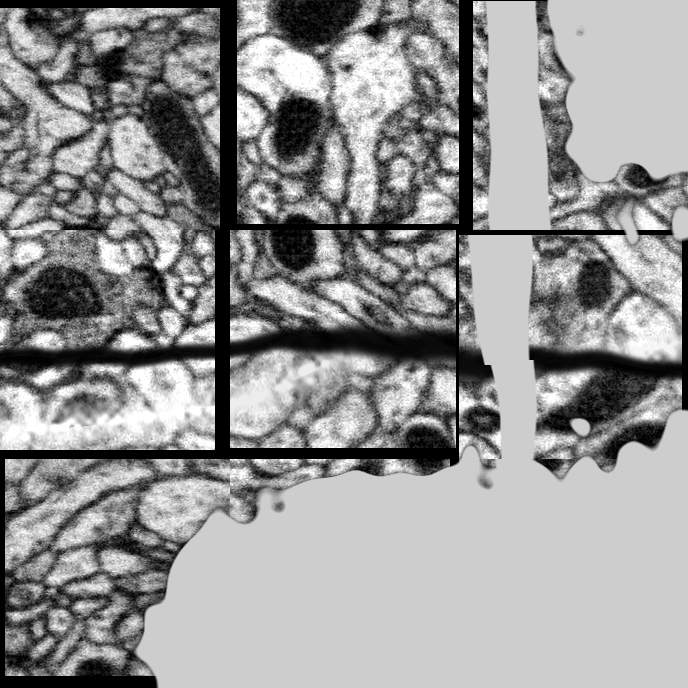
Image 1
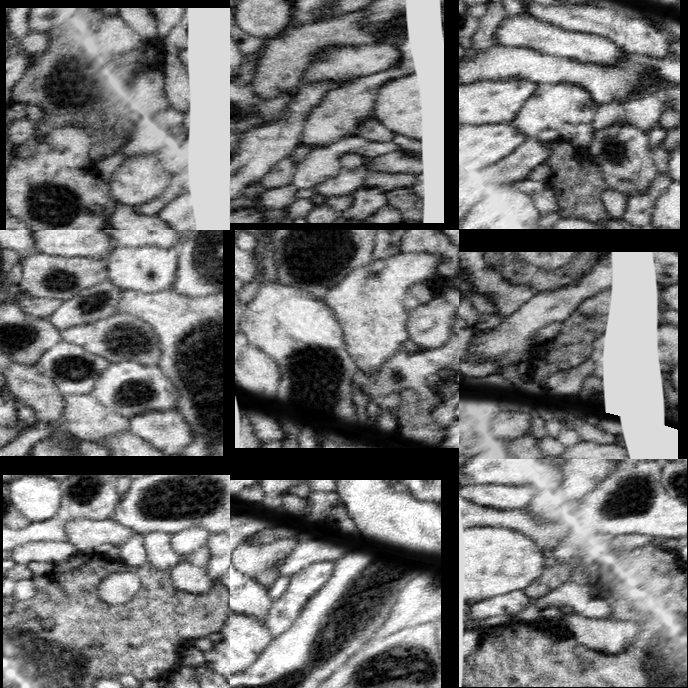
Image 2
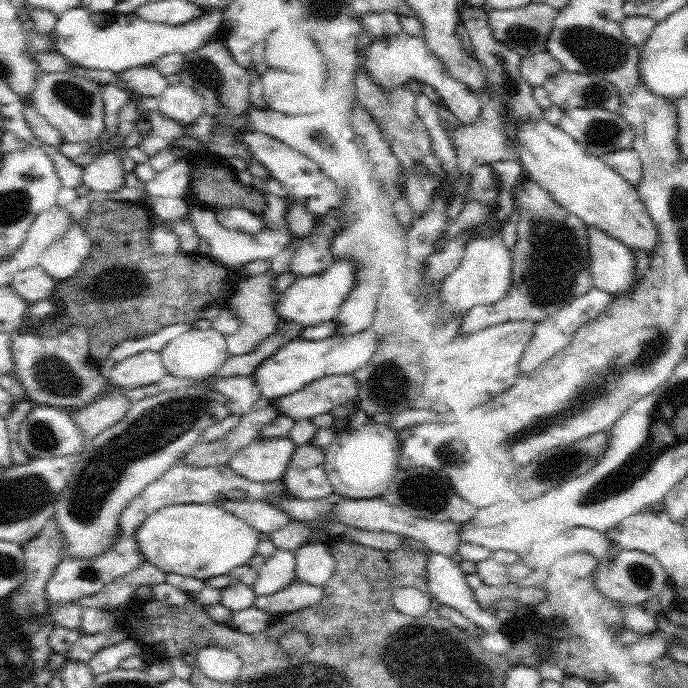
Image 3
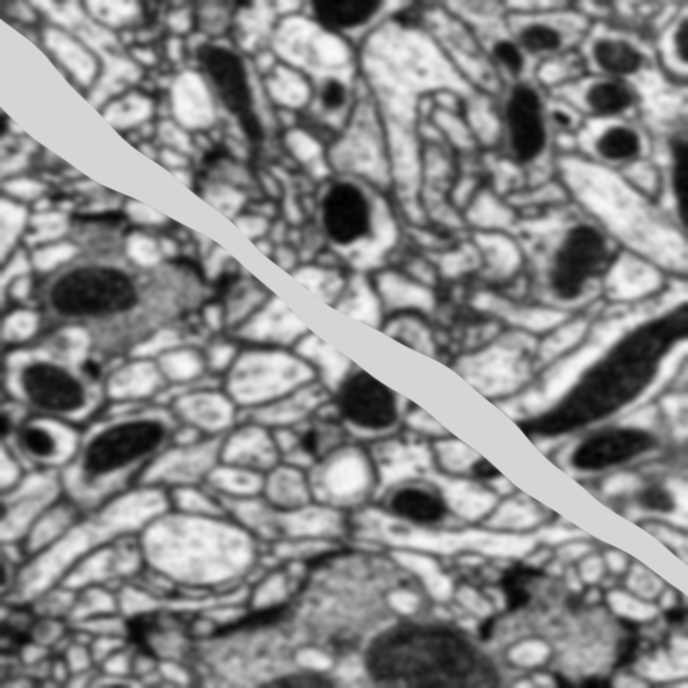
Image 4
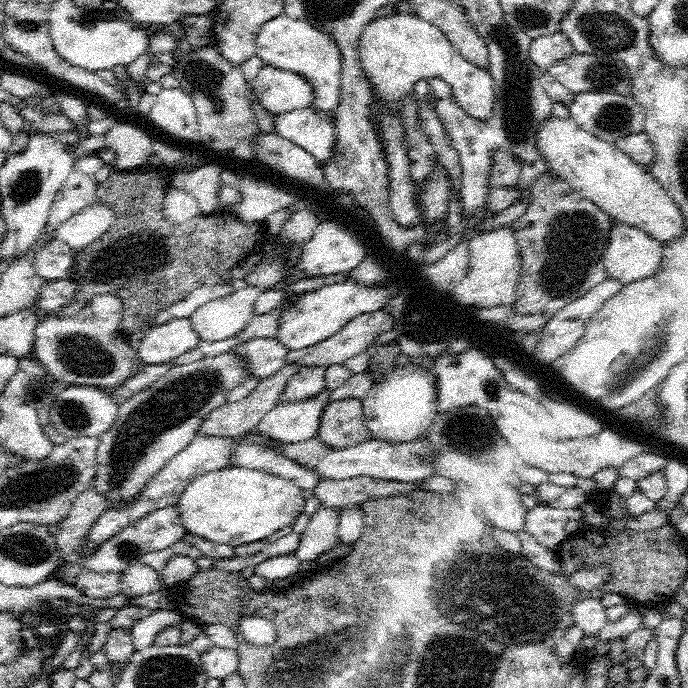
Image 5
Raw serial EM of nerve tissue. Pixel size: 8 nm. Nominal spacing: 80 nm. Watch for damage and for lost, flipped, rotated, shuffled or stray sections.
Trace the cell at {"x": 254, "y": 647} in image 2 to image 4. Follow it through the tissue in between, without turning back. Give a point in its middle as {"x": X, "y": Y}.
{"x": 504, "y": 368}

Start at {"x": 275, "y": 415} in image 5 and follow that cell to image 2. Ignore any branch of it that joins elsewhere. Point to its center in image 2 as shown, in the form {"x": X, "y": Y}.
{"x": 504, "y": 498}

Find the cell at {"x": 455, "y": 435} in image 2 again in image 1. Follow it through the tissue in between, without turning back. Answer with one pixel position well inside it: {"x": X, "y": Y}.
{"x": 432, "y": 211}

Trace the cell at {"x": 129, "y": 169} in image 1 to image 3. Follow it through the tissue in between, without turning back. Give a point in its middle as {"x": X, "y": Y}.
{"x": 179, "y": 104}

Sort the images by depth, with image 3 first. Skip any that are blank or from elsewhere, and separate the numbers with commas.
3, 5, 4, 1, 2

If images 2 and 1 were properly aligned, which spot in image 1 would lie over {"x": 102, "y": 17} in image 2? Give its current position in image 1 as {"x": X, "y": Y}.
{"x": 101, "y": 243}

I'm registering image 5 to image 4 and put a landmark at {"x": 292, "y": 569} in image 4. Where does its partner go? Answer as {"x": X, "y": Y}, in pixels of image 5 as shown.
{"x": 346, "y": 515}

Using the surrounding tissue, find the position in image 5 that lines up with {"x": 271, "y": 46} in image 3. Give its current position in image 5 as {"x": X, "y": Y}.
{"x": 261, "y": 36}

